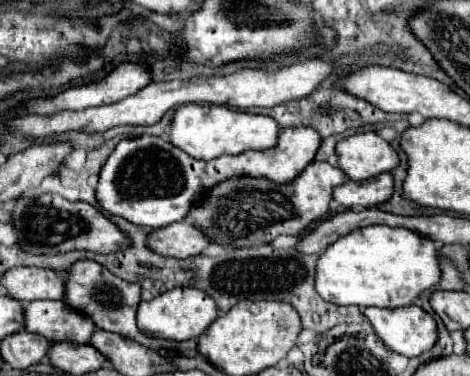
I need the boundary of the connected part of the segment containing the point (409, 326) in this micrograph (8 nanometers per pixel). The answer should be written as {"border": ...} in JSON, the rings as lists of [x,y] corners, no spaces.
{"border":[[[418,305],[396,307],[396,309],[366,307],[364,315],[370,319],[376,335],[384,341],[386,347],[400,353],[400,355],[406,355],[406,357],[418,357],[418,355],[430,351],[438,339],[438,327],[436,327],[434,317]]]}

